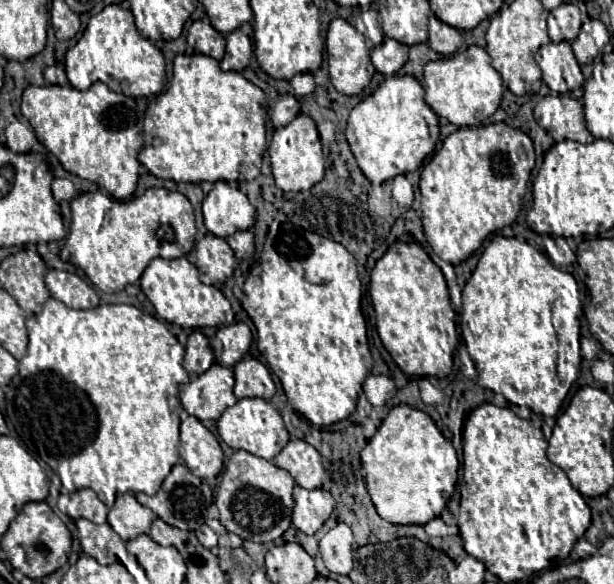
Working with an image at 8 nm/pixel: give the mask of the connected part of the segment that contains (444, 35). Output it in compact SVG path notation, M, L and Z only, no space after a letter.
M435 16L429 18L429 40L427 40L429 48L433 48L435 52L439 52L443 56L449 56L449 54L457 52L461 42L463 42L461 30L441 22Z

